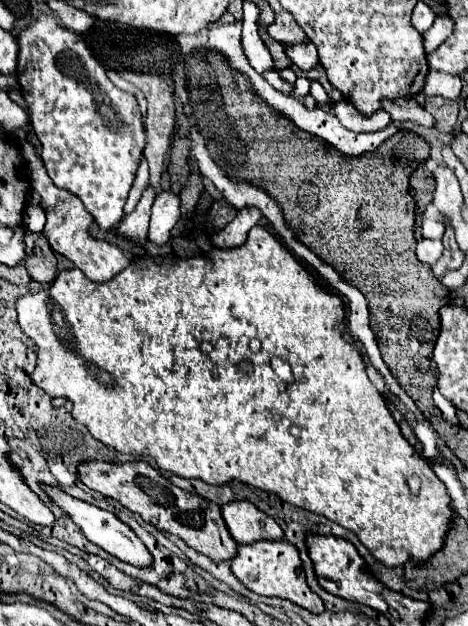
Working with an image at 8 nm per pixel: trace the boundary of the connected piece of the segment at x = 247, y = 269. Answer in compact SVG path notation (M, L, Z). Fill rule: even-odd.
M256 225L250 233L246 243L236 249L212 249L210 259L192 257L192 259L174 259L174 257L152 257L144 255L132 261L124 271L112 277L106 283L94 283L86 279L80 269L64 269L56 277L56 281L40 291L28 293L16 301L18 323L22 331L34 341L36 345L36 369L32 373L32 383L46 391L50 397L66 397L72 401L72 417L84 425L90 435L102 441L106 447L118 449L122 453L134 455L150 455L160 469L166 469L174 475L188 477L188 479L202 479L210 485L226 485L230 481L240 481L244 485L268 491L278 495L282 501L292 503L300 509L318 513L328 517L330 521L350 529L362 541L362 545L372 553L376 561L386 567L400 567L408 561L420 565L426 563L440 547L446 543L448 529L452 527L452 505L446 493L444 483L434 475L430 465L416 453L416 449L404 439L398 423L394 421L392 413L388 411L382 395L370 385L366 375L366 365L360 351L342 339L344 333L344 303L338 295L322 289L316 279L300 265L292 253L282 247L282 243L262 225ZM58 309L62 317L50 317L52 311ZM202 341L212 343L212 351L206 355L198 351ZM258 341L258 349L252 349L250 343ZM280 357L282 361L290 363L294 381L282 381L270 361ZM248 361L252 365L250 373L240 371L240 363Z

